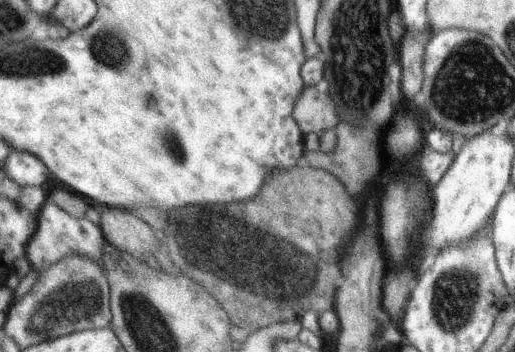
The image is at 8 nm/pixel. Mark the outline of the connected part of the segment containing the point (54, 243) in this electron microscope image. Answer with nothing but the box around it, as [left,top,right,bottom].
[29,200,107,270]

